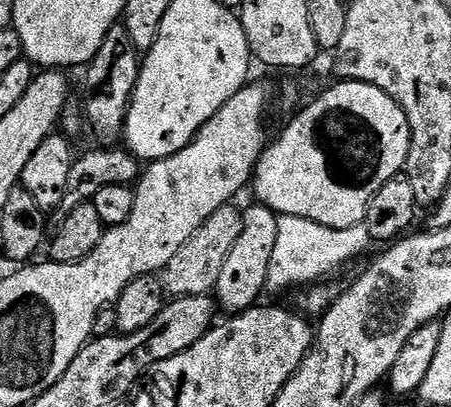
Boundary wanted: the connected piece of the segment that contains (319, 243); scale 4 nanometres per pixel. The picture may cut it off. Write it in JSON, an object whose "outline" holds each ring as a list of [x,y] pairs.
{"outline":[[[280,216],[279,238],[275,241],[275,253],[271,257],[269,287],[281,291],[284,287],[300,288],[302,285],[316,284],[332,276],[329,274],[336,267],[341,267],[348,259],[355,258],[365,246],[370,246],[370,243],[369,234],[363,225],[336,231],[307,221],[303,217]]]}

